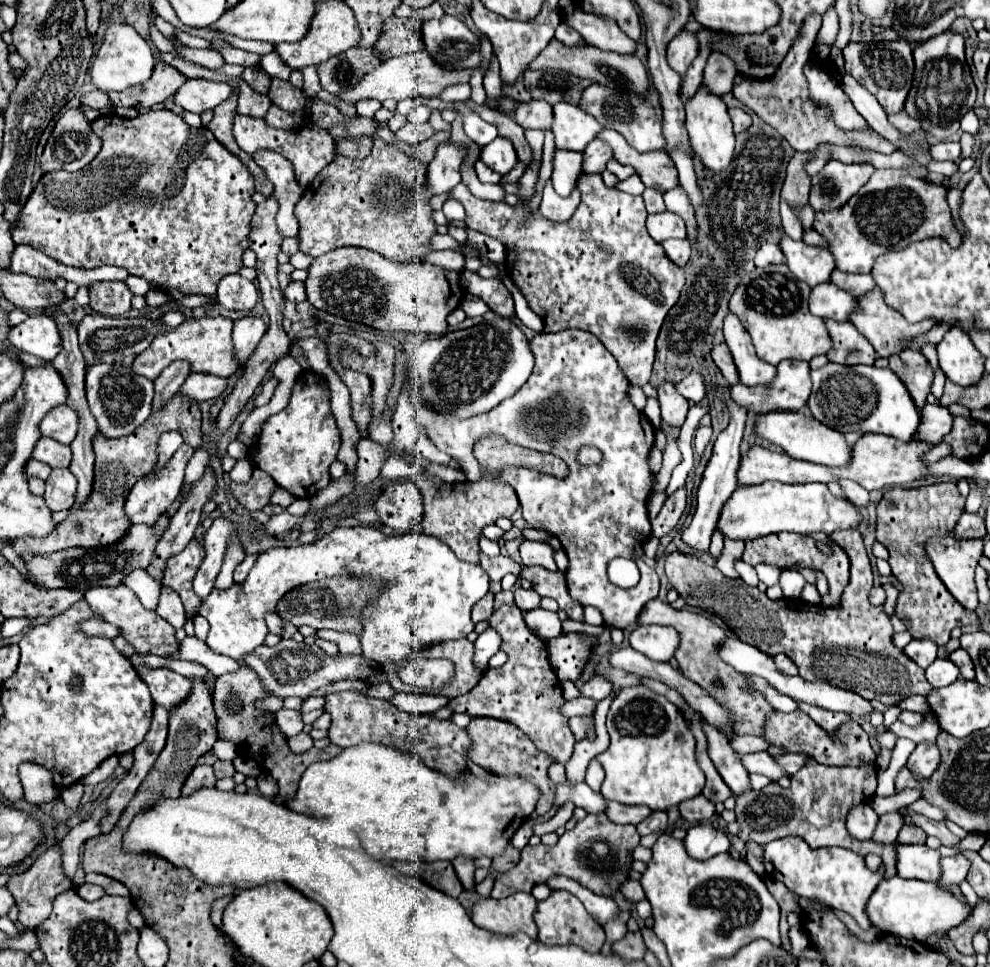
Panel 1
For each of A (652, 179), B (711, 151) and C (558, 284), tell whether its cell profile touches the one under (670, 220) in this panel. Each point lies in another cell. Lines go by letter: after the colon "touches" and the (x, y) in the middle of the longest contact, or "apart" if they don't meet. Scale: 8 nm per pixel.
A: apart
B: apart
C: touches (648, 231)

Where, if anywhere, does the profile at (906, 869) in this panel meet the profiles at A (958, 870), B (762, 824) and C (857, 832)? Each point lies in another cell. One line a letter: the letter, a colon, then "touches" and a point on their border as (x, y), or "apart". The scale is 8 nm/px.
A: touches (939, 868)
B: touches (895, 858)
C: apart

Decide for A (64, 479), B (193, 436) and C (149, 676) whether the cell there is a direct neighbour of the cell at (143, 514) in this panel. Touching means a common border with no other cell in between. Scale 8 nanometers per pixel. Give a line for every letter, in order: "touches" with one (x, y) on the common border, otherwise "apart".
A: apart
B: touches (128, 494)
C: apart

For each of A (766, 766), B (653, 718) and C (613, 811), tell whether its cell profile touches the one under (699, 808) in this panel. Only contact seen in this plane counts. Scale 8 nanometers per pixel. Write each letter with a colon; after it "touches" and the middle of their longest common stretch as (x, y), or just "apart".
A: apart
B: touches (690, 798)
C: apart

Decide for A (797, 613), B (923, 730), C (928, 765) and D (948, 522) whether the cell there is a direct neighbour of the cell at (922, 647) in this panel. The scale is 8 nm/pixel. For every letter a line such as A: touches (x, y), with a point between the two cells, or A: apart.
A: touches (912, 660)
B: apart
C: apart
D: touches (928, 639)

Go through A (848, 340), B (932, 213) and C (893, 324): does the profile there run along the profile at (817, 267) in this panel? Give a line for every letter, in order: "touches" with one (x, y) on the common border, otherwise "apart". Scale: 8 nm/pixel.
A: apart
B: touches (833, 257)
C: apart

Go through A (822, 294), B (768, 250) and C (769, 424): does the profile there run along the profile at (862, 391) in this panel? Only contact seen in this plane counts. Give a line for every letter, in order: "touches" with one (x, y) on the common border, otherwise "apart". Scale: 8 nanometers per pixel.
A: apart
B: apart
C: touches (825, 424)

